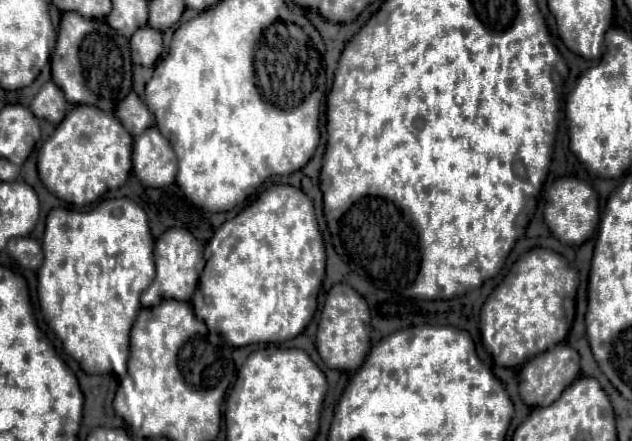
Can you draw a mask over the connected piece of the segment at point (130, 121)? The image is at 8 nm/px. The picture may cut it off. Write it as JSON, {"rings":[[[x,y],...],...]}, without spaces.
{"rings":[[[130,92],[126,96],[126,100],[122,100],[122,104],[118,104],[116,108],[116,116],[122,120],[124,128],[132,134],[132,136],[140,136],[146,128],[154,126],[154,116],[148,110],[148,106],[138,98],[136,92]]]}

